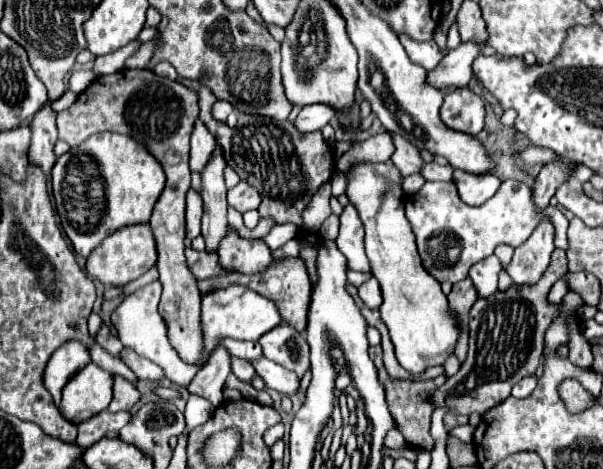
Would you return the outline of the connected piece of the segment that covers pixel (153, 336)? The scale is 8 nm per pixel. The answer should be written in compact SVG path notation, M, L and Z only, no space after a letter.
M153 281L153 283L137 289L133 295L125 297L121 301L121 305L111 313L111 323L117 329L119 341L127 349L133 349L137 355L147 357L153 363L157 363L165 371L167 379L173 379L173 383L177 383L177 385L189 385L191 379L197 375L197 371L203 367L203 361L201 363L193 363L193 365L185 363L179 357L179 353L171 347L171 343L167 339L167 323L165 323L163 315L157 309L159 299L161 299L161 291L163 291L163 287L161 287L159 281Z

